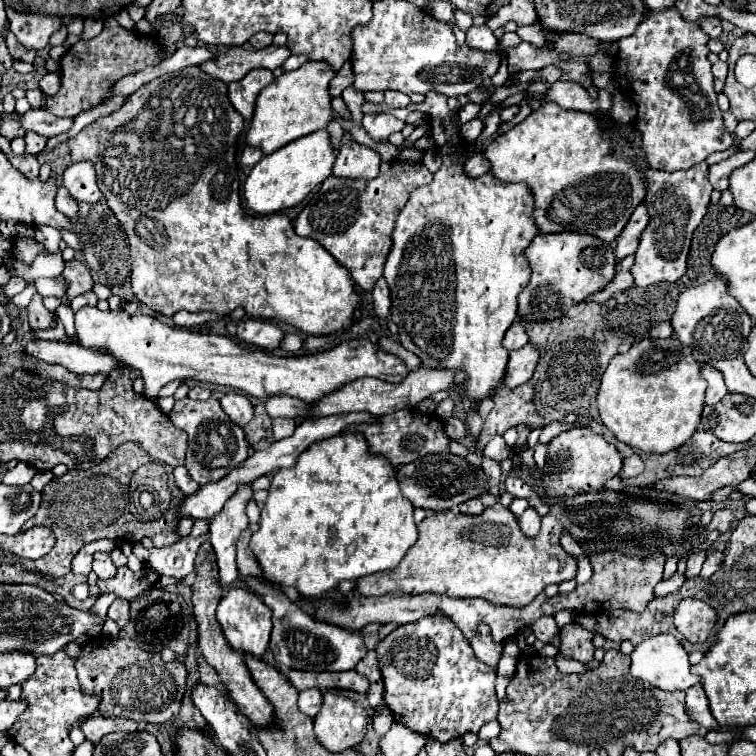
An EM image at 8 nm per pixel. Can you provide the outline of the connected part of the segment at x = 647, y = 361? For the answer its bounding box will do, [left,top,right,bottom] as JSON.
[597,338,707,454]

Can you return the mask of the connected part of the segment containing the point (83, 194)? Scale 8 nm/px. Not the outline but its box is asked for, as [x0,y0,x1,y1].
[63,162,103,204]

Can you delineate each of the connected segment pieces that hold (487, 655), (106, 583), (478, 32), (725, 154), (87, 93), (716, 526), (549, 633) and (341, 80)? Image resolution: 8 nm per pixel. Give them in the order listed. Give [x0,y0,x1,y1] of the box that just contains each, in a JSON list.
[[471,624,501,666],[97,566,159,600],[467,26,497,52],[706,139,739,164],[43,18,165,118],[707,510,733,534],[531,616,559,642],[329,62,353,96]]

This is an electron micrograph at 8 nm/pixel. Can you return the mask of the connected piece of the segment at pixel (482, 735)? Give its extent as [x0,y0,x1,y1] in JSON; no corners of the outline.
[478,720,501,742]

